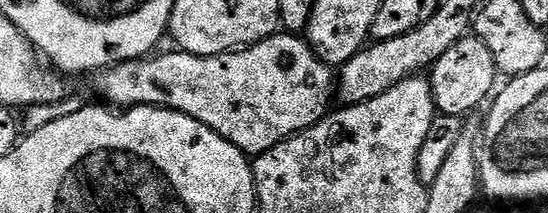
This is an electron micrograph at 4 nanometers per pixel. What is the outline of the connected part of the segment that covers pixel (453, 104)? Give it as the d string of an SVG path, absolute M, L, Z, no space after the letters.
M475 36L458 40L458 44L448 49L430 68L432 99L437 111L441 115L449 114L455 118L468 116L471 110L478 109L480 105L483 107L489 101L498 86L496 78L498 71L494 56L490 56L490 48L486 48L486 44L482 44L482 40Z

